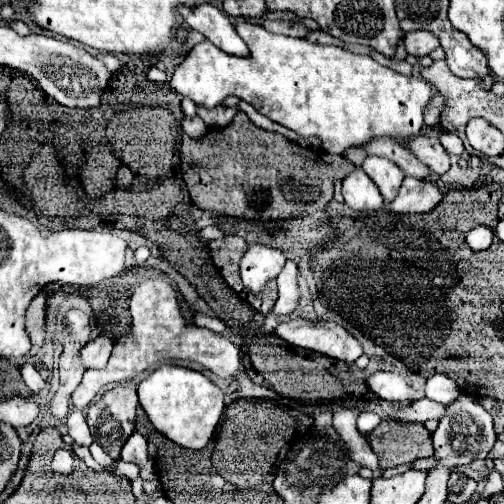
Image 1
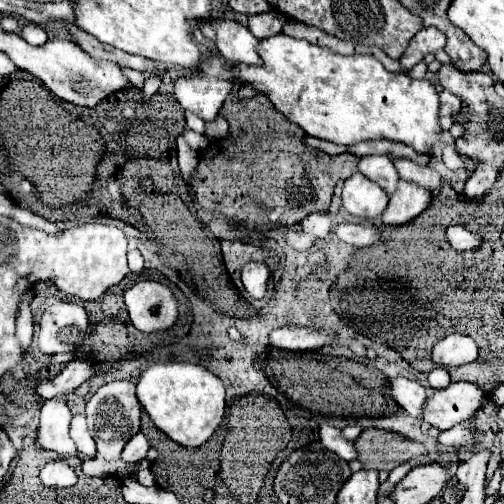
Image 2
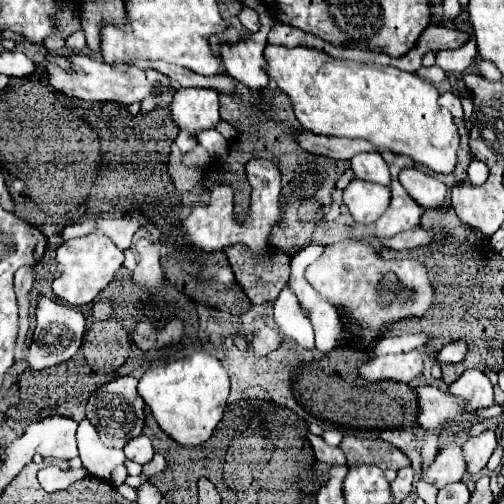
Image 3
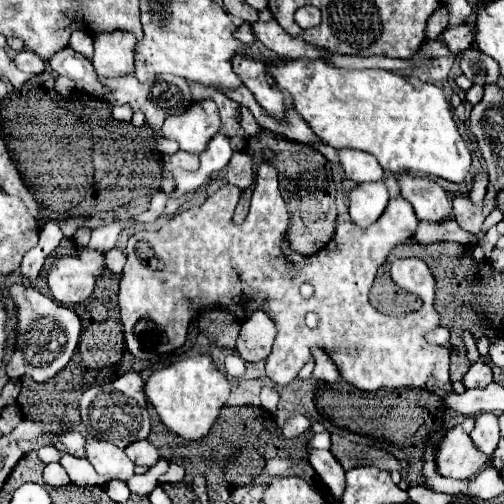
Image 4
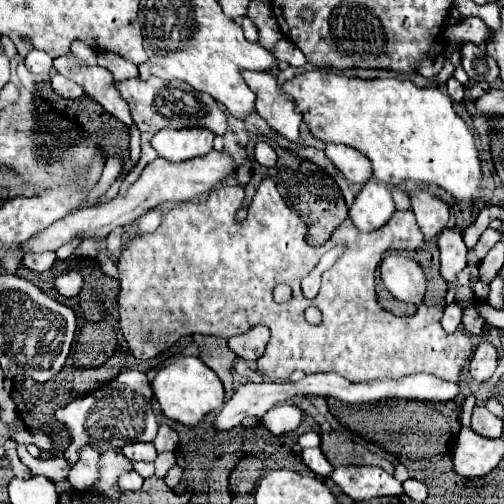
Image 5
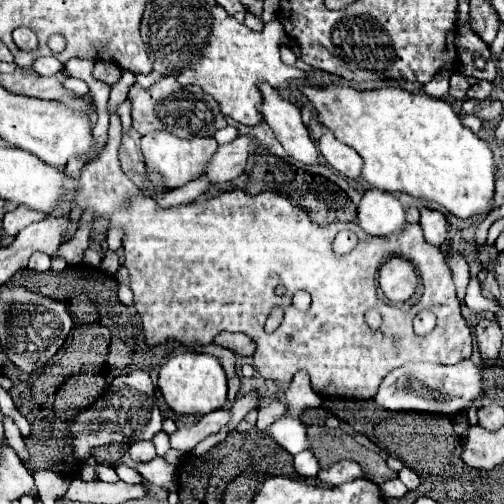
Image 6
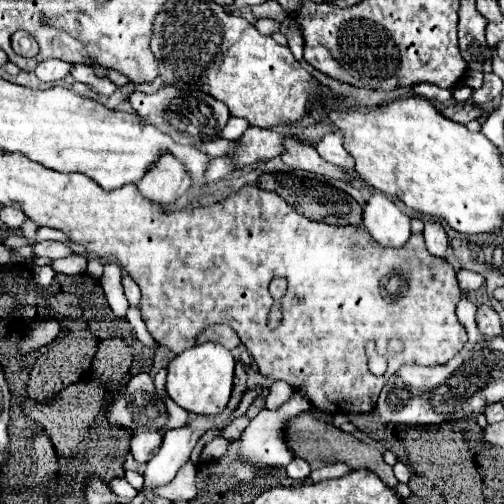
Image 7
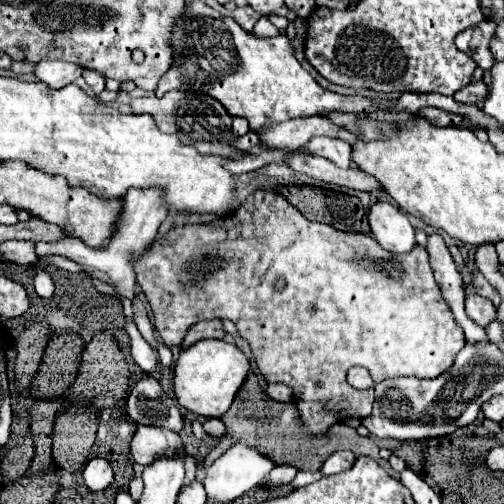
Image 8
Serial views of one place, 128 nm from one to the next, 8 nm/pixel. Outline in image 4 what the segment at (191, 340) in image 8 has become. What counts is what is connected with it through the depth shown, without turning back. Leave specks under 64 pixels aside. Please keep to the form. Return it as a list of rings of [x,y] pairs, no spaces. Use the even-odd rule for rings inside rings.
[[[254,312],[248,320],[242,322],[240,336],[236,340],[236,350],[246,362],[258,362],[268,358],[272,342],[276,336],[276,328],[264,312]]]

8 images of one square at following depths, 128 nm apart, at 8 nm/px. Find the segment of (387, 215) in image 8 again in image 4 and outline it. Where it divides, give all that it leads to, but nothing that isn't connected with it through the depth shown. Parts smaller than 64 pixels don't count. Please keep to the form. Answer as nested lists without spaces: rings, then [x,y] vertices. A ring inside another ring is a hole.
[[[364,182],[358,184],[348,196],[350,218],[360,228],[368,228],[374,224],[388,206],[388,190],[386,184],[380,182]]]

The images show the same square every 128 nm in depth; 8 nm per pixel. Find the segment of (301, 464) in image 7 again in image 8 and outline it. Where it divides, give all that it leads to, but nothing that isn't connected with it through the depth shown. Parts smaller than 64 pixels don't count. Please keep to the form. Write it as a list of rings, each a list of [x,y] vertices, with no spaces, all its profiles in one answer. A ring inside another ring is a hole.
[[[276,466],[274,470],[270,470],[262,482],[258,486],[264,486],[264,488],[274,488],[274,486],[282,486],[282,484],[288,484],[294,476],[296,476],[296,468],[292,466]]]

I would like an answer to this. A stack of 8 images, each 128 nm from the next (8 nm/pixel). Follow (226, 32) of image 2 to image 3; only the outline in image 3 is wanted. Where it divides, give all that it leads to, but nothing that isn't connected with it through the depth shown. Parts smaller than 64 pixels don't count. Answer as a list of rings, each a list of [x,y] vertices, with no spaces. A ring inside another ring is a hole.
[[[266,12],[259,14],[259,21],[259,31],[250,38],[242,38],[238,44],[222,44],[222,60],[226,72],[250,90],[264,90],[268,84],[268,74],[264,70],[266,60],[262,52],[266,48],[266,34],[275,21]]]

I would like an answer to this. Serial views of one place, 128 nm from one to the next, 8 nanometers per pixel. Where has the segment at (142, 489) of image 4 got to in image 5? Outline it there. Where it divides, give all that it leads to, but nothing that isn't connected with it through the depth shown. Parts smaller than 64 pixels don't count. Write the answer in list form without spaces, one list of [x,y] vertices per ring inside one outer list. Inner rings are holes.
[[[128,470],[128,472],[122,472],[120,474],[120,480],[118,480],[118,486],[122,488],[122,490],[138,490],[138,488],[142,488],[142,476],[138,474],[138,472],[134,472],[134,470]]]

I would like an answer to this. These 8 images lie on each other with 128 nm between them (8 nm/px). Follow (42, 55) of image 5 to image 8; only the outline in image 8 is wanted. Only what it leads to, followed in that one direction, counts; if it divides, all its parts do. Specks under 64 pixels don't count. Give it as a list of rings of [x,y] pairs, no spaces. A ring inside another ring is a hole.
[[[46,60],[38,62],[36,66],[36,78],[44,82],[48,88],[64,88],[72,84],[76,78],[82,76],[82,68],[72,62],[60,62],[60,60]]]

